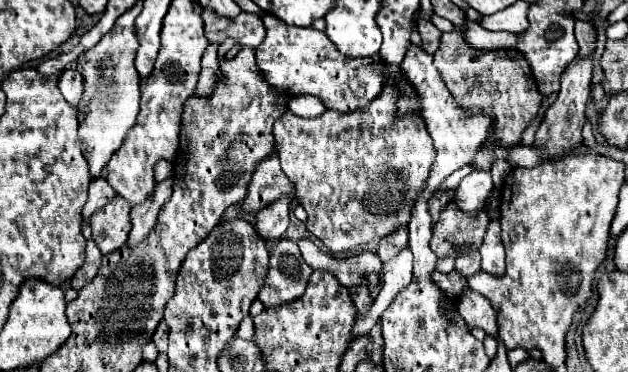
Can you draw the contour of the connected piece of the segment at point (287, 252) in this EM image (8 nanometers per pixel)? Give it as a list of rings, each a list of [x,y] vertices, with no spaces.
[[[281,238],[271,248],[267,280],[263,282],[257,300],[261,300],[265,308],[297,300],[305,292],[311,272],[313,268],[303,262],[297,244]]]

